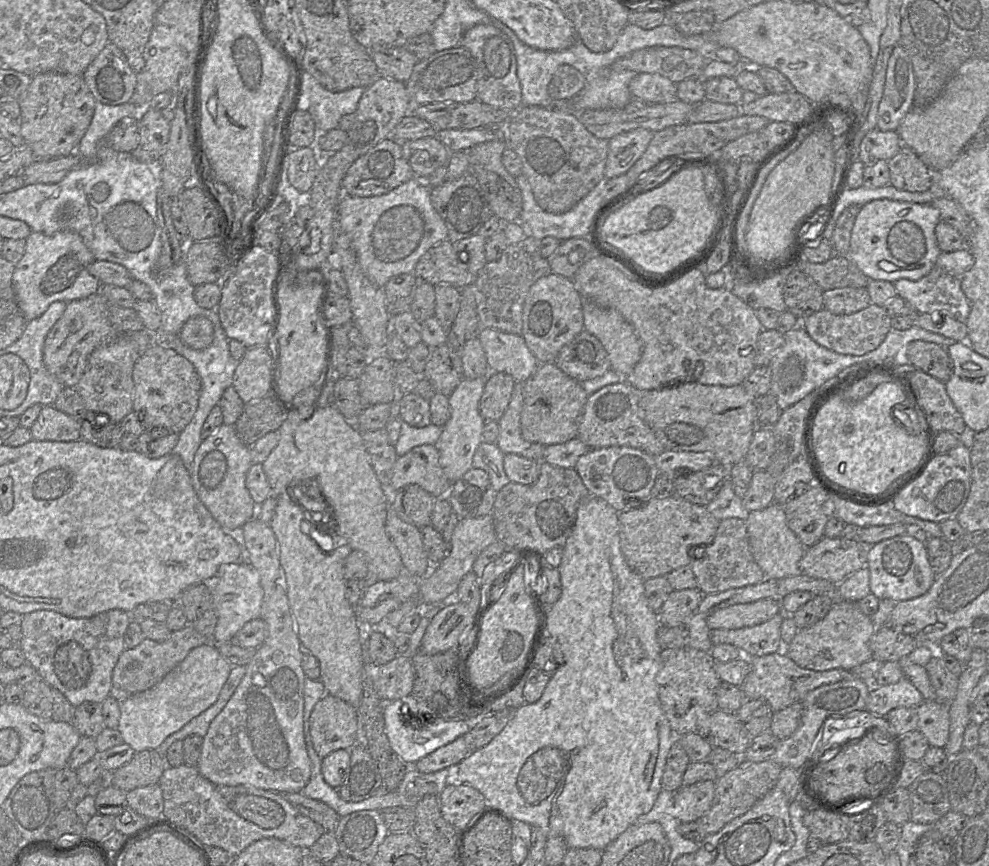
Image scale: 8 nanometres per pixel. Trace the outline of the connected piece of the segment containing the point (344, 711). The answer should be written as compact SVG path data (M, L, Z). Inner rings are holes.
M327 694L315 704L309 730L314 750L321 759L339 749L350 750L359 742L357 709Z

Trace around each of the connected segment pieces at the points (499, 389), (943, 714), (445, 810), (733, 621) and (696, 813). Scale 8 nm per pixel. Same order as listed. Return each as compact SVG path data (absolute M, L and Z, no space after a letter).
M490 372L479 401L479 412L485 421L498 421L505 413L515 387L513 377L503 372Z
M923 700L916 710L918 730L925 735L930 746L945 748L950 727L948 704L937 700Z
M446 785L439 795L442 817L455 829L462 828L485 804L485 797L467 785Z
M759 599L713 610L707 617L709 629L738 629L761 624L781 611L780 600Z
M699 781L683 786L675 792L673 816L679 822L700 819L712 807L715 799L715 781Z

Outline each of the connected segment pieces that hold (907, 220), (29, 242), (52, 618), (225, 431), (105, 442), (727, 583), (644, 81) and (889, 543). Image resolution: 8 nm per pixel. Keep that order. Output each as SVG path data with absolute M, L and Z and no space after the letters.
M871 201L861 207L856 217L847 256L870 280L917 281L932 270L942 253L935 235L940 221L940 211L932 204Z
M32 231L25 241L25 253L15 267L12 287L27 321L40 317L53 302L68 303L100 292L101 282L88 271L95 258L78 233L59 231L45 235Z
M112 609L91 617L73 618L53 610L22 615L19 647L40 679L59 690L74 706L84 702L102 703L112 686L113 669L125 649L124 635L132 616Z
M223 423L202 440L189 467L198 498L227 532L241 529L256 516L258 505L246 487L246 475L252 464L251 448L238 437L234 425Z
M88 411L80 421L80 439L101 448L119 447L124 434L121 424L106 414Z
M726 518L719 522L714 540L705 546L692 546L697 559L693 559L691 567L697 588L705 595L719 593L732 588L740 588L757 584L765 575L755 562L747 535L746 523L738 518Z
M638 73L630 82L633 100L645 103L669 103L677 98L677 84L654 73Z
M898 535L872 545L866 567L870 576L870 592L878 599L904 601L919 597L927 592L936 576L928 561L925 543L908 535Z

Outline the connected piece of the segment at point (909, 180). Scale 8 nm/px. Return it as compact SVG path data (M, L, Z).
M902 147L887 163L890 185L898 190L925 192L933 186L933 173L912 149Z

